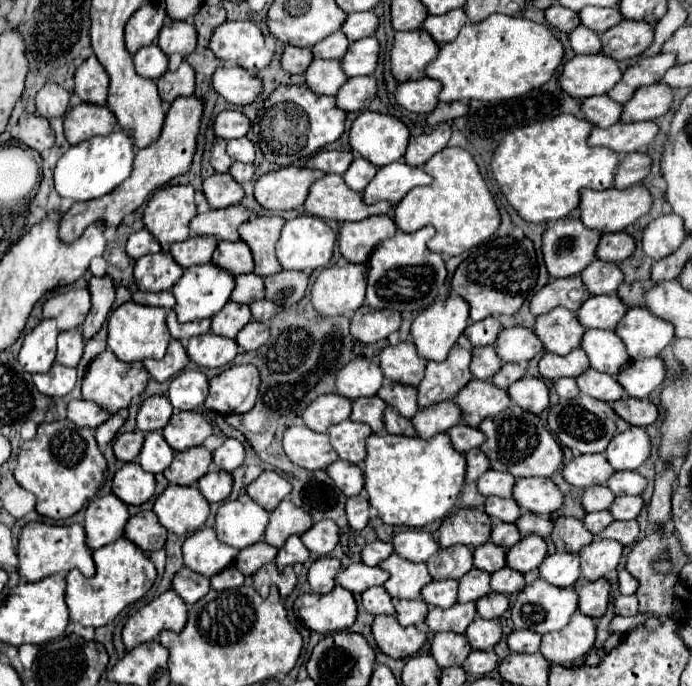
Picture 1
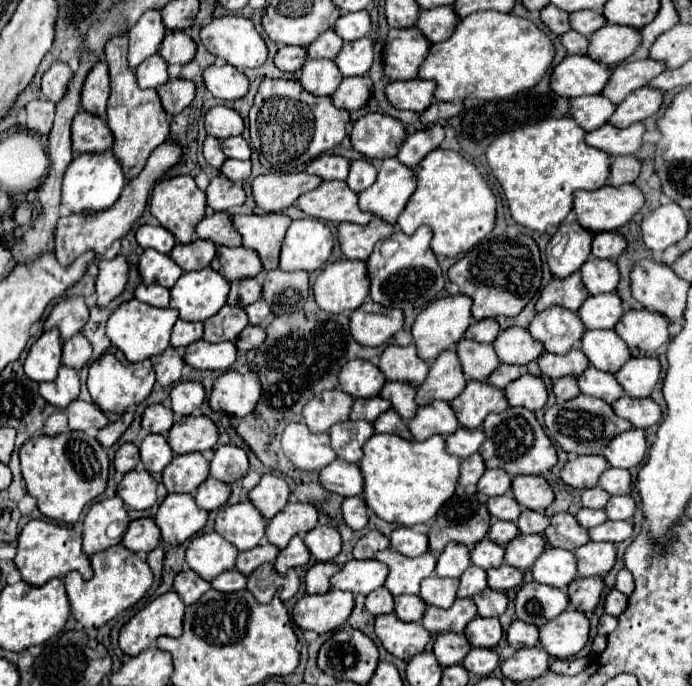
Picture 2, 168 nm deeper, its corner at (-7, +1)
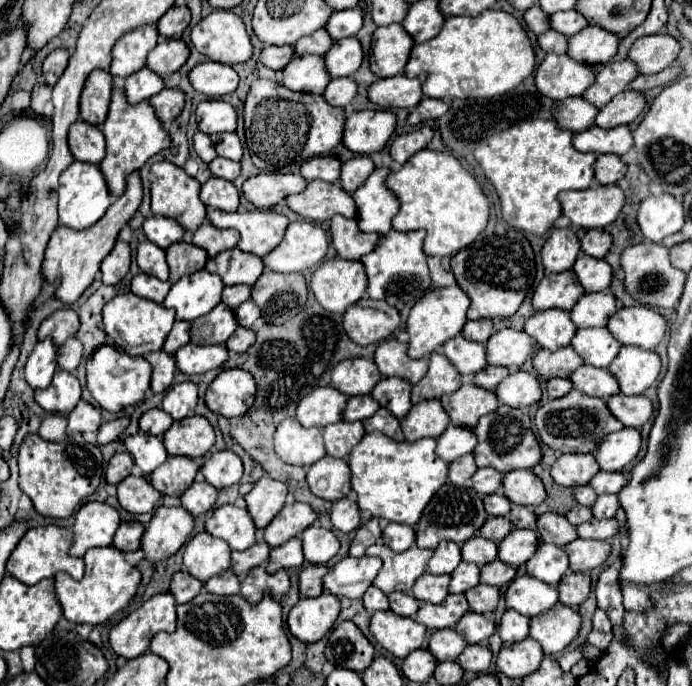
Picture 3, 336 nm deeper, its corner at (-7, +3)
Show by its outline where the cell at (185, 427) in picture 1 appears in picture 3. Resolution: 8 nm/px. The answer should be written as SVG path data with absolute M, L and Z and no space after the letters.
M202 415L174 421L164 433L164 447L170 455L200 457L214 445L214 427Z

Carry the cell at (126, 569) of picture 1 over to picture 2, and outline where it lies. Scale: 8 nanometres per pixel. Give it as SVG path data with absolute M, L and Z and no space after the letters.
M114 545L90 555L90 563L94 569L92 579L84 581L80 573L72 571L64 577L64 585L74 619L86 629L98 629L146 595L152 585L152 571L146 561L138 559L138 555L128 551L124 545Z

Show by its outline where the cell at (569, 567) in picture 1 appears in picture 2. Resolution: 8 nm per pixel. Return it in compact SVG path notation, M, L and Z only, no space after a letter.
M546 549L534 563L532 575L538 583L564 589L576 577L576 557L566 549Z

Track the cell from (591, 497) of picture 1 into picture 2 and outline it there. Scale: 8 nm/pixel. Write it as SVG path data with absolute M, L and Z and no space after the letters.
M592 487L582 491L582 505L590 509L602 509L608 503L610 495L602 487Z

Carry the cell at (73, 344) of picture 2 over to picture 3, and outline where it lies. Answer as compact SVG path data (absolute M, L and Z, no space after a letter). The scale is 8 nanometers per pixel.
M70 337L64 345L58 347L58 359L56 359L58 369L74 373L76 367L80 365L80 359L82 359L82 345L76 337Z

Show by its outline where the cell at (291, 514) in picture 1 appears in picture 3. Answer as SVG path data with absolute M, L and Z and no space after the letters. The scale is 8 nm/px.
M306 503L284 505L280 509L280 513L264 529L264 541L270 547L278 547L278 545L286 543L288 539L298 537L314 521L316 521L316 513L310 505L306 505Z

